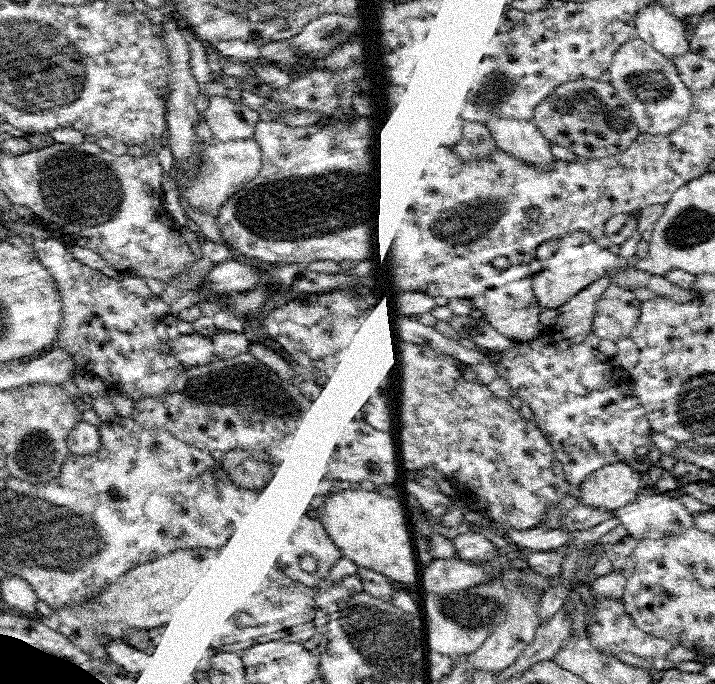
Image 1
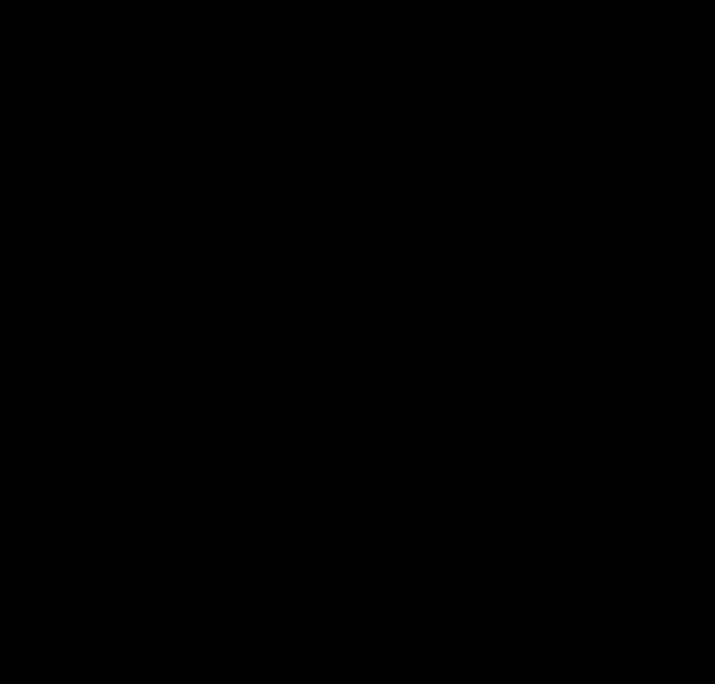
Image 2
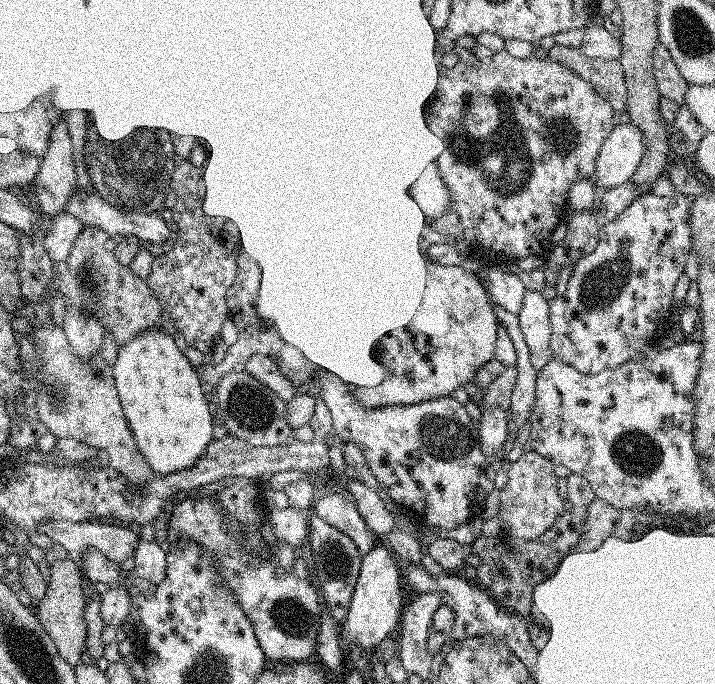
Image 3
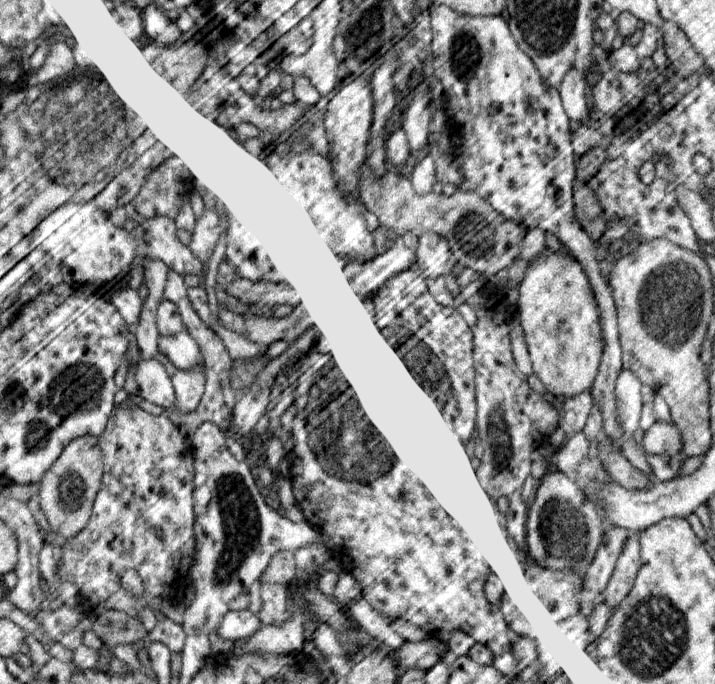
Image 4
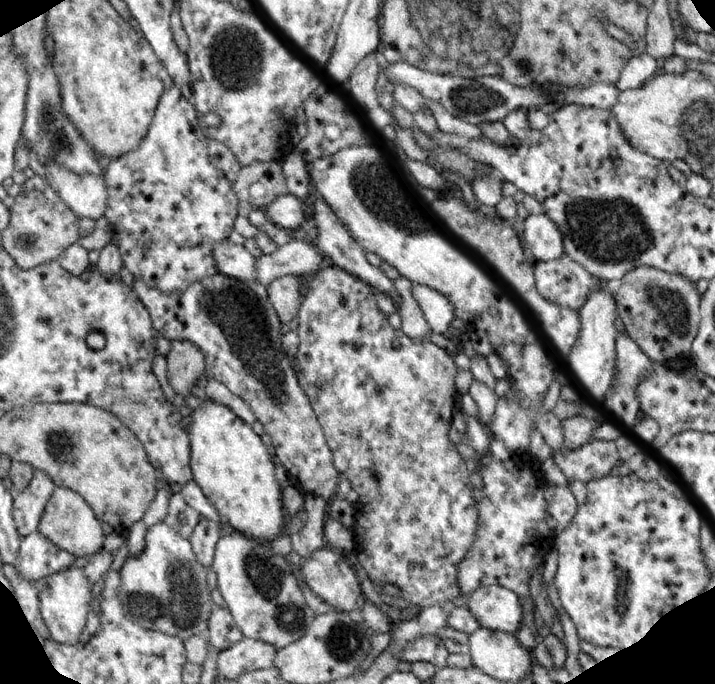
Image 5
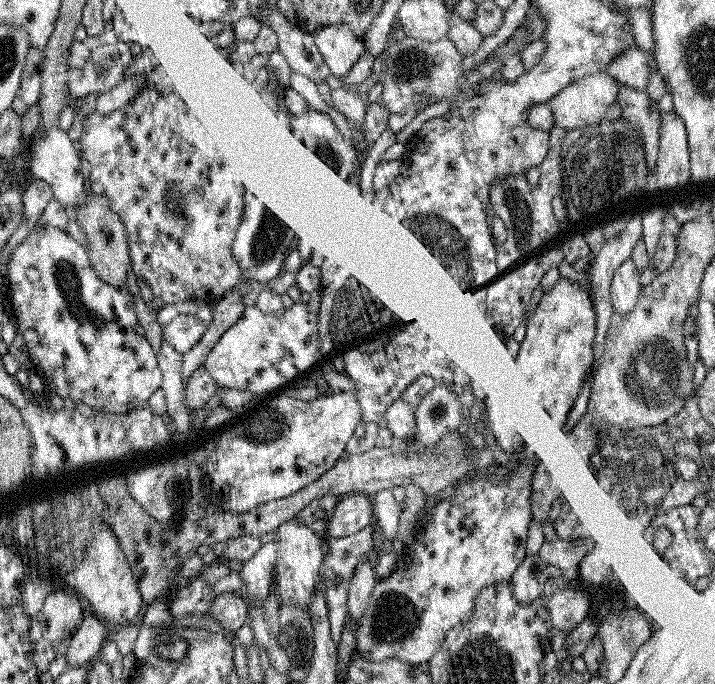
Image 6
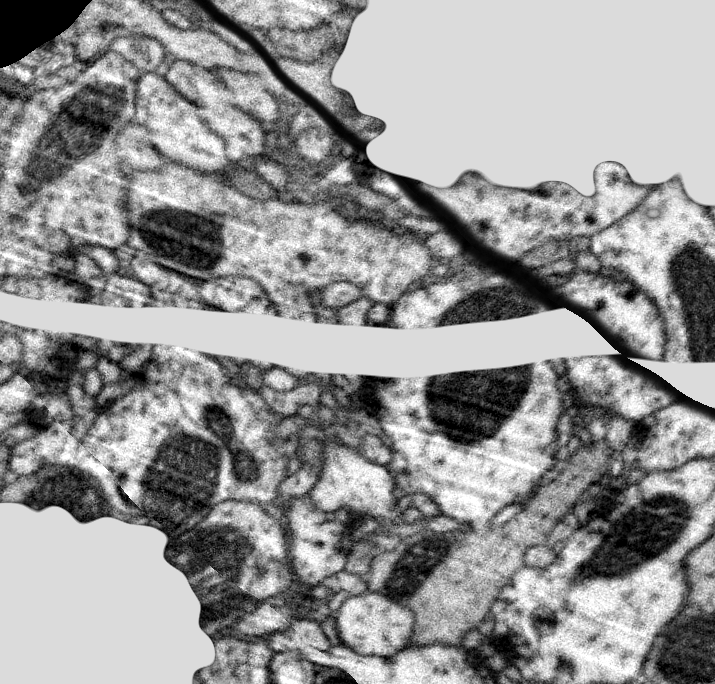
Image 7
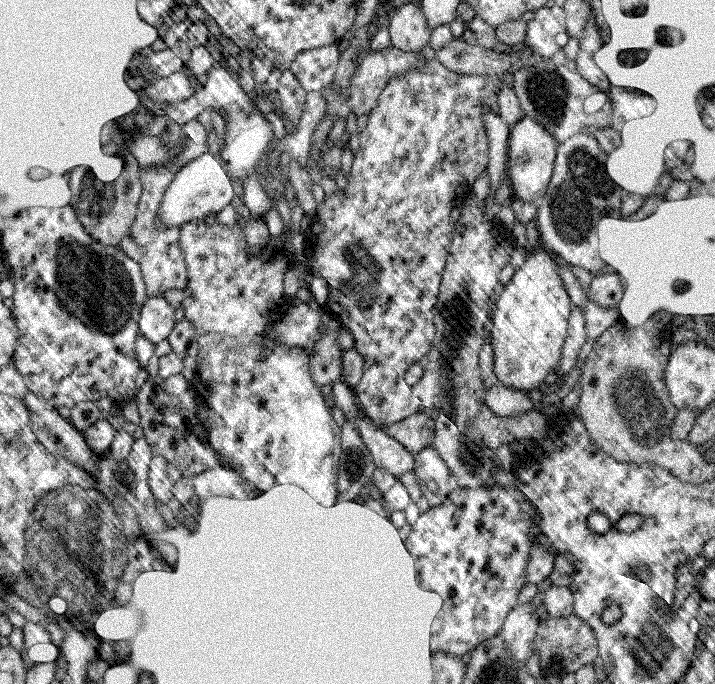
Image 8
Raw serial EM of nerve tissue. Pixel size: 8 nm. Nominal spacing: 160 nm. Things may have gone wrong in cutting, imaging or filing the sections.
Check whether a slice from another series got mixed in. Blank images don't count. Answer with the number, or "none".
7

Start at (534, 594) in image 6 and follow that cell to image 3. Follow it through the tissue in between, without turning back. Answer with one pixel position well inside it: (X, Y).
(150, 561)

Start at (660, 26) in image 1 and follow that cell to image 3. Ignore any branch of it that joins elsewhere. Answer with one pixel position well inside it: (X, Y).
(624, 148)

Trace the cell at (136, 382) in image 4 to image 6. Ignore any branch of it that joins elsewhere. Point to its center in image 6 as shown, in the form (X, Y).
(183, 333)

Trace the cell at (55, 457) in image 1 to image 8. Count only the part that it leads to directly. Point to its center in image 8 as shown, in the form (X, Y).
(564, 644)

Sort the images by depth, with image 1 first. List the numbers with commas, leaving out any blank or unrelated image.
1, 5, 8, 4, 6, 3

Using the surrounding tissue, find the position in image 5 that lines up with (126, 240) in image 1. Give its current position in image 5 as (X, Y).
(244, 122)

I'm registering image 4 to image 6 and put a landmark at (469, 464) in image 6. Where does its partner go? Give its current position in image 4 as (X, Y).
(507, 225)

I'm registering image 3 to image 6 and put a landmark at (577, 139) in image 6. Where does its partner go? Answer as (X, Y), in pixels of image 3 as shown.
(161, 134)

